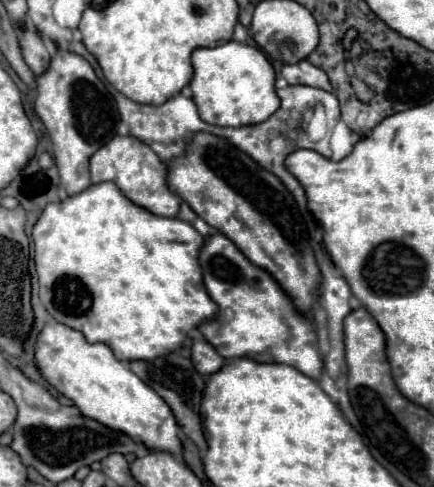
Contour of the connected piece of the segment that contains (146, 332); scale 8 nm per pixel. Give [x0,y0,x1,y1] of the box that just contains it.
[33,183,217,361]

